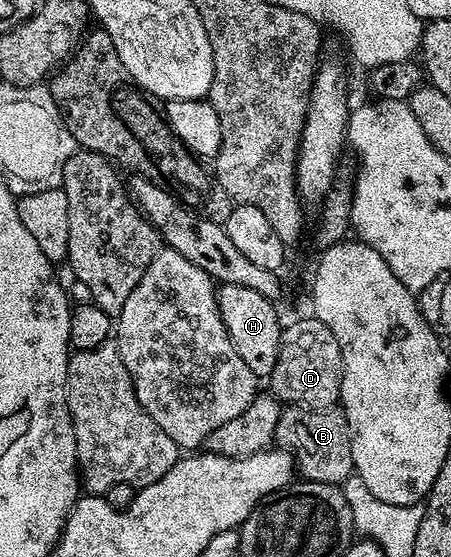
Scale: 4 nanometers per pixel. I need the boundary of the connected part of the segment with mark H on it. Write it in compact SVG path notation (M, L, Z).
M241 284L220 285L217 293L221 320L225 320L225 328L229 332L229 340L233 340L233 348L237 348L237 356L245 360L249 372L253 372L256 378L270 379L273 364L277 364L277 348L283 335L283 326L275 311L276 303L261 296L261 292L253 292L253 288L241 288Z

